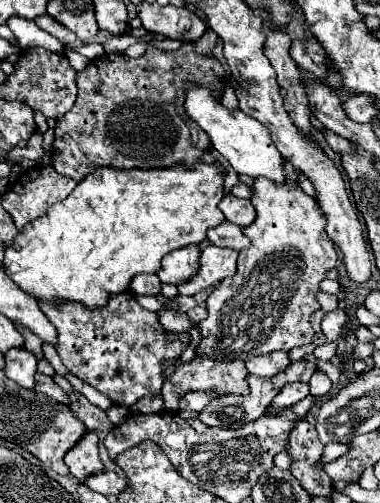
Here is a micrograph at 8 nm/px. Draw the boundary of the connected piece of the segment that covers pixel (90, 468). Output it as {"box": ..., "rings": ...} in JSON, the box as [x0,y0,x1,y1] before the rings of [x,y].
{"box":[65,432,103,482],"rings":[[[85,432],[85,440],[81,440],[81,444],[75,444],[65,454],[65,464],[69,466],[71,474],[79,482],[85,482],[87,476],[103,470],[103,464],[99,460],[99,452],[97,452],[97,442],[99,442],[99,438],[95,432]]]}

